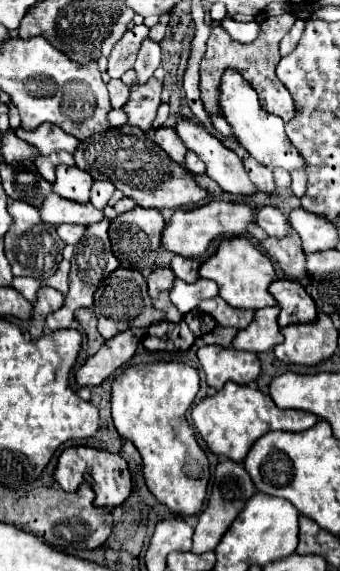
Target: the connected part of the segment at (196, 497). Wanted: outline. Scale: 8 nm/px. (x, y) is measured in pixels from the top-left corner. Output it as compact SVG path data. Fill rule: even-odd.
M186 363L132 365L112 383L112 419L118 435L140 451L150 493L180 517L196 515L202 509L210 479L208 459L186 419L196 399L198 383L198 371Z

